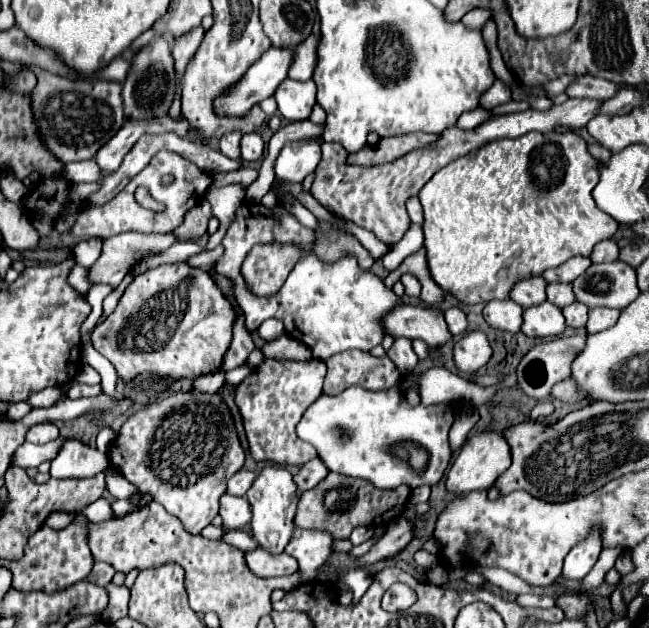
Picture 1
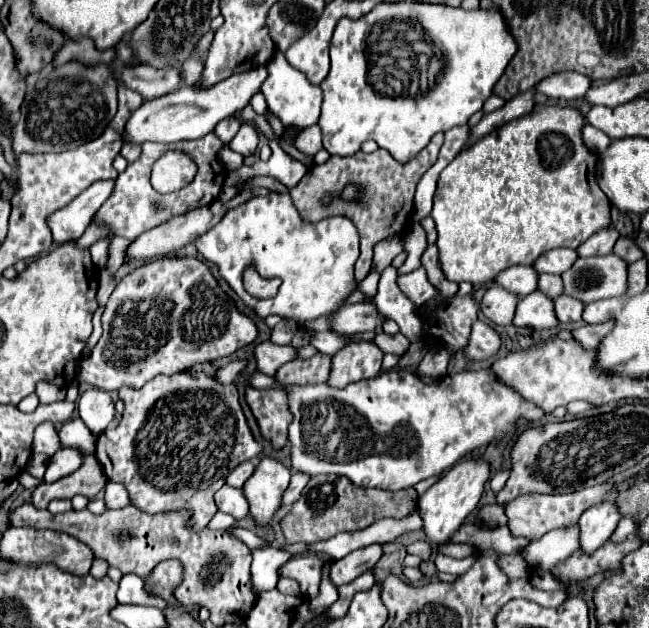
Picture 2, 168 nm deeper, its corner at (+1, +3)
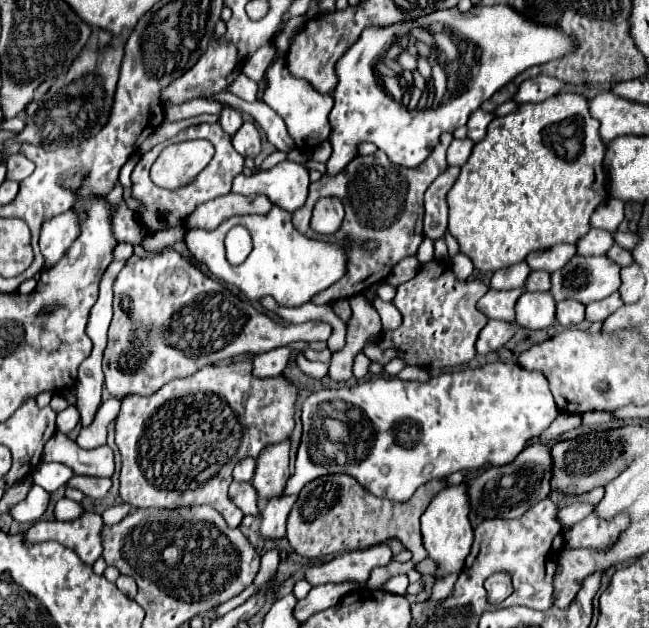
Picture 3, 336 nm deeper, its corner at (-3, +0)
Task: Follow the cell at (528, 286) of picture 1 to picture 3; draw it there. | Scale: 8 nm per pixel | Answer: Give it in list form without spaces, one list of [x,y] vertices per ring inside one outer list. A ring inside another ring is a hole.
[[[525,261],[513,265],[513,267],[507,267],[507,269],[501,269],[497,271],[493,277],[491,277],[491,287],[493,289],[523,289],[525,287],[525,281],[529,277],[531,269]]]

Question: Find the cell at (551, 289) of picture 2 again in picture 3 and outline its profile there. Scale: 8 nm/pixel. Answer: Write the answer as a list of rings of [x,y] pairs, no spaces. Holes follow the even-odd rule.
[[[531,271],[525,289],[527,291],[549,291],[551,289],[551,275],[547,271]]]

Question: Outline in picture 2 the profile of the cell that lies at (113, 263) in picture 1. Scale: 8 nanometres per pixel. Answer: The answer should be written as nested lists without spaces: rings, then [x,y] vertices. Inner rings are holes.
[[[255,186],[255,188],[249,188],[249,190],[239,192],[239,194],[237,194],[235,198],[231,198],[227,204],[221,202],[221,200],[215,200],[213,204],[207,204],[205,208],[195,208],[193,212],[187,212],[185,216],[175,216],[173,220],[167,220],[165,224],[161,224],[161,226],[149,230],[149,232],[145,232],[145,234],[141,234],[141,236],[129,246],[129,250],[127,250],[127,260],[153,260],[153,258],[159,258],[159,256],[165,256],[165,254],[173,254],[173,252],[177,252],[179,248],[191,244],[193,240],[197,240],[205,230],[211,230],[211,228],[221,220],[221,216],[223,216],[229,208],[235,208],[235,206],[239,206],[241,202],[247,202],[249,198],[261,196],[261,194],[265,194],[265,188]]]

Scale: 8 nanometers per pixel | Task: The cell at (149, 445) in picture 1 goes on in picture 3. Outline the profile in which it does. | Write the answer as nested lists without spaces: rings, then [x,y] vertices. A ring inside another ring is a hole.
[[[247,359],[245,363],[231,363],[231,365],[221,365],[221,367],[203,367],[195,375],[169,381],[167,385],[163,385],[159,391],[155,391],[149,397],[141,397],[141,395],[125,395],[125,397],[121,397],[121,411],[119,411],[117,419],[115,419],[115,443],[117,443],[119,453],[121,453],[121,475],[119,475],[119,483],[121,483],[119,495],[121,495],[121,499],[131,503],[137,509],[141,509],[141,507],[177,509],[177,507],[189,507],[189,505],[211,505],[213,509],[217,509],[223,515],[223,519],[227,521],[229,527],[239,527],[243,515],[227,497],[227,489],[229,489],[229,485],[233,481],[231,471],[239,463],[235,459],[245,459],[245,457],[257,459],[267,445],[281,443],[281,441],[287,439],[287,435],[291,435],[291,431],[293,431],[295,395],[297,395],[295,387],[291,383],[287,383],[283,377],[275,377],[275,379],[257,379],[257,377],[253,377],[251,375],[251,359]]]

